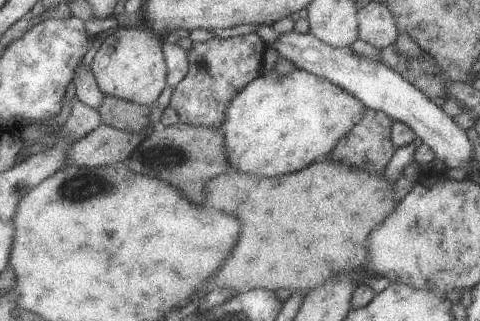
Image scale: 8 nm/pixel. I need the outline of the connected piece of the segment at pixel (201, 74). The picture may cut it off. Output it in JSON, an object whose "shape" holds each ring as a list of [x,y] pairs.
{"shape":[[[257,32],[234,38],[214,36],[209,41],[193,43],[189,48],[189,75],[174,89],[171,100],[171,106],[178,112],[181,121],[197,127],[223,127],[233,98],[264,74],[268,47]]]}

